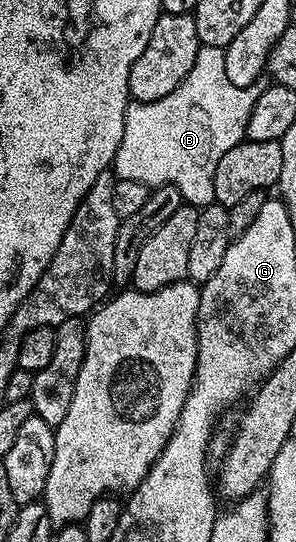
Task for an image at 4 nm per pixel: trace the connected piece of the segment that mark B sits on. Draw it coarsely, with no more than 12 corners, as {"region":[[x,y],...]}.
{"region":[[199,46],[160,101],[126,104],[112,170],[214,202],[262,87]]}

